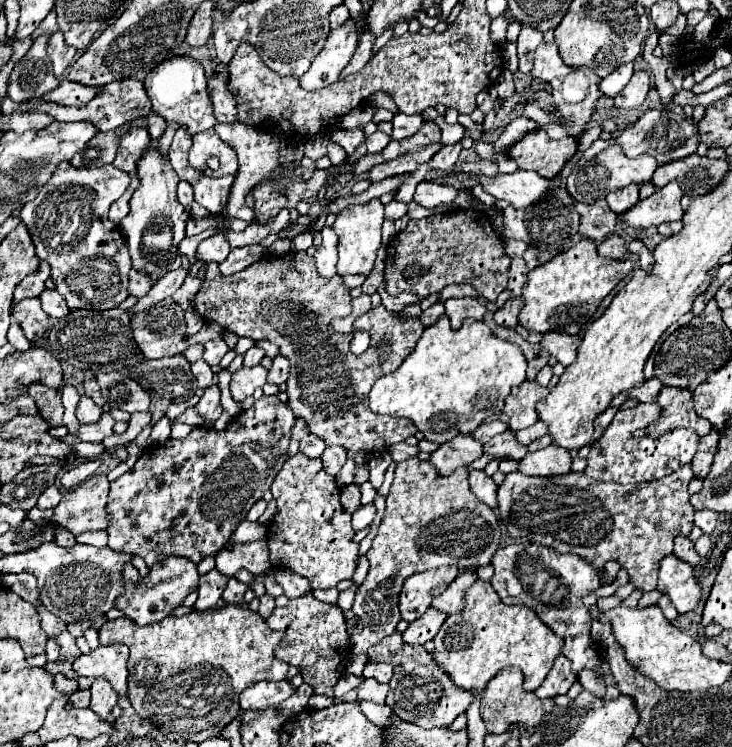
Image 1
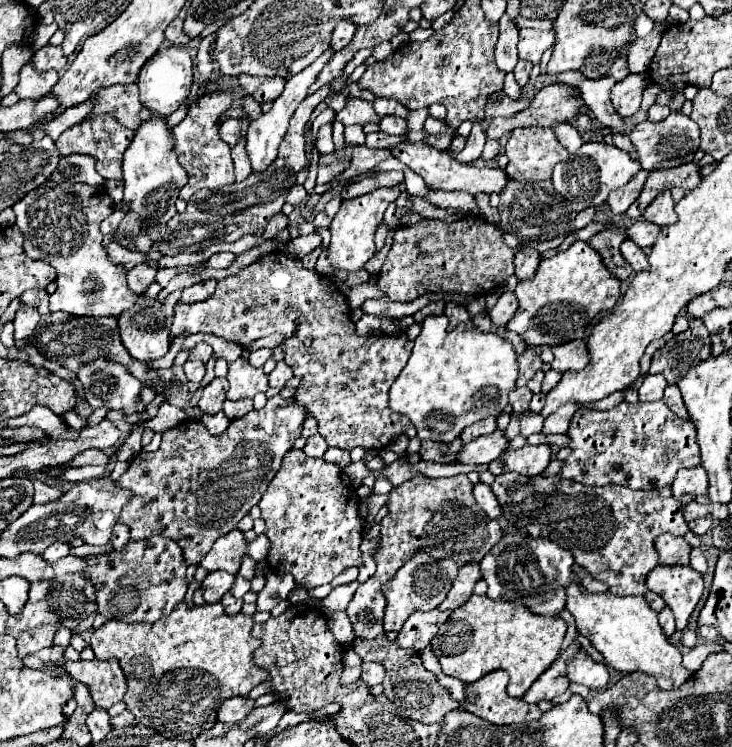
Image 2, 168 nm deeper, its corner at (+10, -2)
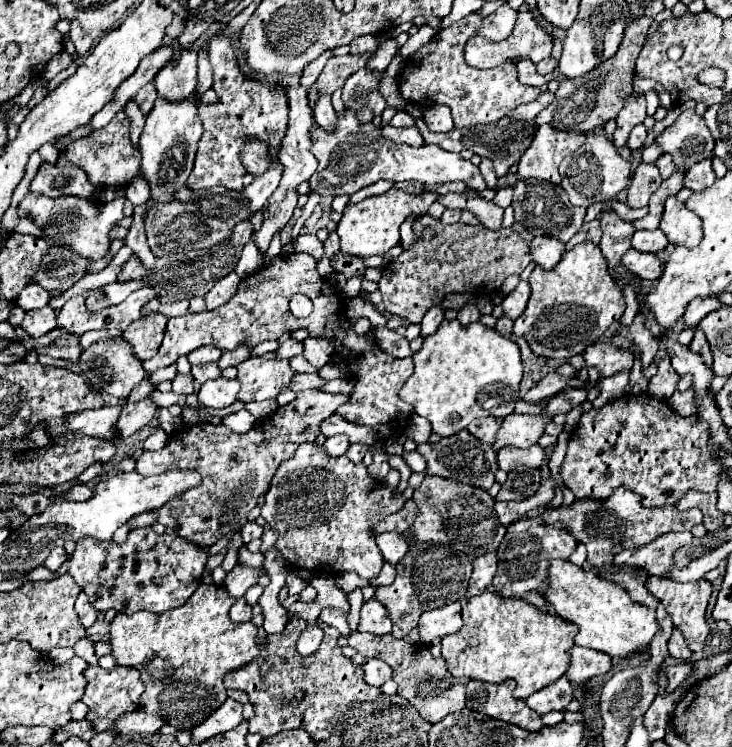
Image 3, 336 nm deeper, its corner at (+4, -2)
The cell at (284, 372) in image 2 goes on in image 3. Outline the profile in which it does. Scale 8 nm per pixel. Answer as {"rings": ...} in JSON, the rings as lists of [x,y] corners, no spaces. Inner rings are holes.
{"rings":[[[294,373],[288,387],[294,393],[298,393],[298,391],[304,391],[304,389],[320,389],[322,383],[324,383],[324,379],[320,379],[316,373]]]}

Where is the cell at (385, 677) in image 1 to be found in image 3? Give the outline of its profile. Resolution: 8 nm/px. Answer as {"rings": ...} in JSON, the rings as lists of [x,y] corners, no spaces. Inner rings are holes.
{"rings":[[[366,659],[362,667],[364,667],[366,683],[374,687],[382,687],[382,683],[392,679],[392,667],[380,659]]]}

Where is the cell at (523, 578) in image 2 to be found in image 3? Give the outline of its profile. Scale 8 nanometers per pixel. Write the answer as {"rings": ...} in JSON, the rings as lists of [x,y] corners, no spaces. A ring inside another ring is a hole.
{"rings":[[[526,517],[512,523],[498,547],[498,571],[494,575],[494,587],[500,597],[522,597],[526,591],[542,593],[550,587],[548,563],[552,559],[568,559],[576,551],[576,539],[570,537],[564,529],[546,527],[536,517]]]}

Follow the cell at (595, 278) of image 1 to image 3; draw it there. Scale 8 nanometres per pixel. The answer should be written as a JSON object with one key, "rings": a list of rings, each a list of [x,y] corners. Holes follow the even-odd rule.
{"rings":[[[584,241],[572,251],[566,251],[562,261],[550,271],[536,267],[528,283],[532,293],[526,311],[514,321],[514,333],[524,337],[530,349],[542,357],[564,361],[580,355],[582,349],[596,343],[626,309],[624,295],[610,277],[606,257],[592,241]]]}

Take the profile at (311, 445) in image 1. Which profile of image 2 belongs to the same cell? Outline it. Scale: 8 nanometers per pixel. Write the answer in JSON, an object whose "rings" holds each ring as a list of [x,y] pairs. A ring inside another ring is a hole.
{"rings":[[[312,435],[312,437],[308,437],[308,443],[306,443],[306,447],[304,447],[304,453],[308,455],[308,457],[322,457],[324,455],[324,451],[328,449],[328,443],[326,443],[326,439],[322,437],[322,435]]]}

